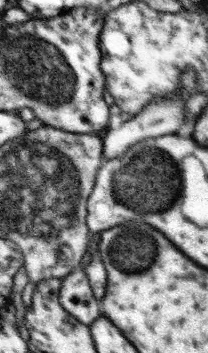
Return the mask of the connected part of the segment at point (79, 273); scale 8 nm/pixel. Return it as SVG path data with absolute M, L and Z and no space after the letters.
M82 268L73 271L69 279L63 280L63 286L60 289L60 303L65 311L76 316L84 324L90 325L102 314L101 304L92 291L87 273Z

